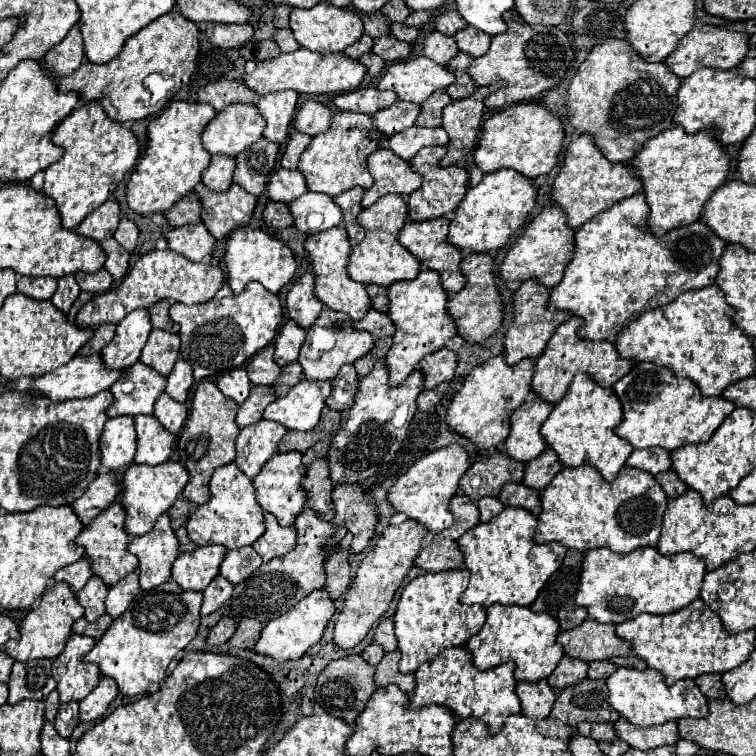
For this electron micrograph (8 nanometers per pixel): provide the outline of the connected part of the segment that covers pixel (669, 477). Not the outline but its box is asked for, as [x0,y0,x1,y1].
[656,470,688,498]

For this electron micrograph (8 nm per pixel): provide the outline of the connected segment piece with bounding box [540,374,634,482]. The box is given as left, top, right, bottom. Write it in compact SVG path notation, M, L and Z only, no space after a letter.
M580 374L574 376L570 390L566 396L554 406L552 414L546 418L540 434L546 438L548 446L556 450L560 462L564 466L580 466L580 464L592 464L604 480L612 482L620 468L626 464L624 460L632 454L634 446L620 436L616 436L614 426L622 420L622 408L620 408L618 396L614 396L612 388L600 386L592 376Z

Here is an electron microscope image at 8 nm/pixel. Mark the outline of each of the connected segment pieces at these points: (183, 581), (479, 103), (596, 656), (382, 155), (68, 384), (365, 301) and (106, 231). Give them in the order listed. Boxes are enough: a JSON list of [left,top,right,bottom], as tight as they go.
[[172,544,226,590],[440,84,500,166],[558,620,632,662],[362,148,422,208],[30,354,126,400],[304,226,370,320],[76,198,122,242]]

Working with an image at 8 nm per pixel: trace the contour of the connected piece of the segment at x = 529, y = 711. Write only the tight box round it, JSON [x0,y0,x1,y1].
[516,680,556,718]

